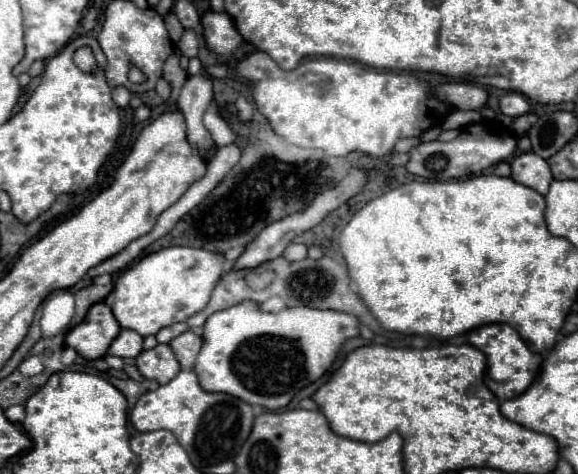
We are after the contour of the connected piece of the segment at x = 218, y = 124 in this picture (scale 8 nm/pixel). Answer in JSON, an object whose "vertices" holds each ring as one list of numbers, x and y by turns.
{"vertices":[[213,109,205,113,203,125,209,129,209,133,211,133,211,137,213,137,213,141,215,141,217,147,237,143,237,139,239,139,239,135,221,117,217,117,217,113]]}

